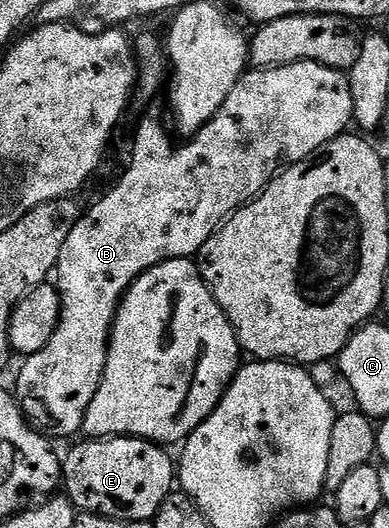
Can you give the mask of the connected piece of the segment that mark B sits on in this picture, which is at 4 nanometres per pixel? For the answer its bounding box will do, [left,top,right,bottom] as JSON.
[16,60,354,437]

